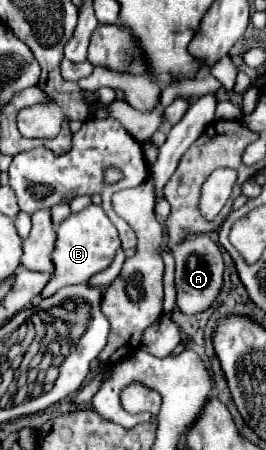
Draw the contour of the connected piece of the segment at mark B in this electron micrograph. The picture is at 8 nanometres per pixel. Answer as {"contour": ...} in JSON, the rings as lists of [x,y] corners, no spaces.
{"contour":[[[90,205],[82,213],[70,215],[66,221],[62,221],[56,227],[56,243],[54,243],[54,251],[52,251],[54,275],[48,281],[48,285],[44,287],[42,297],[50,297],[66,285],[86,283],[92,275],[104,271],[112,263],[118,249],[120,249],[118,231],[112,225],[112,221],[104,215],[100,205]]]}

